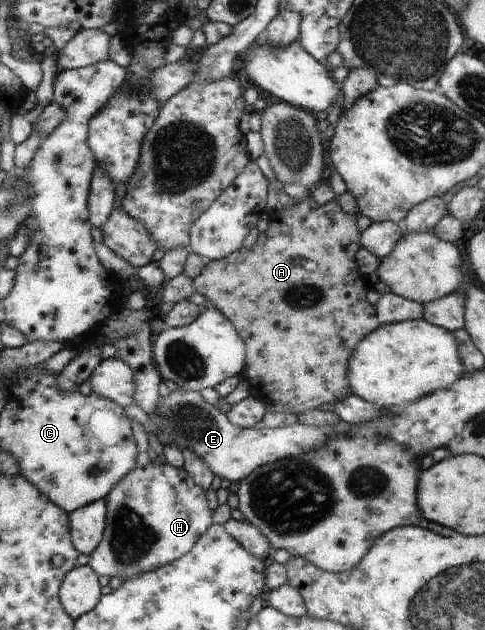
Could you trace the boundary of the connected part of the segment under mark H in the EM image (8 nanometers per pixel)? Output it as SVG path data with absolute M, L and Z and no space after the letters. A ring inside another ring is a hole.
M166 462L161 465L149 463L145 467L136 467L116 484L107 496L106 503L109 511L103 542L91 554L88 562L100 578L126 580L170 564L187 555L196 546L200 535L212 524L212 514L206 504L204 490L184 467L174 468Z

